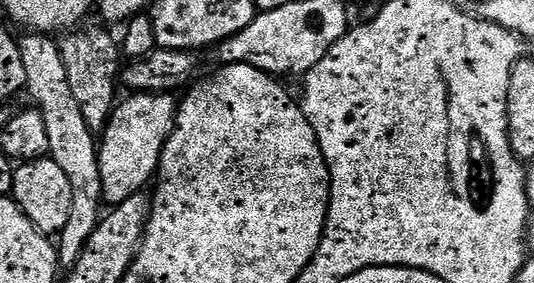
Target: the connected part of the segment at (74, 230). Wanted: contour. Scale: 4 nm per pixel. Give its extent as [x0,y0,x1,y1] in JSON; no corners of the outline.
[19,32,105,266]

